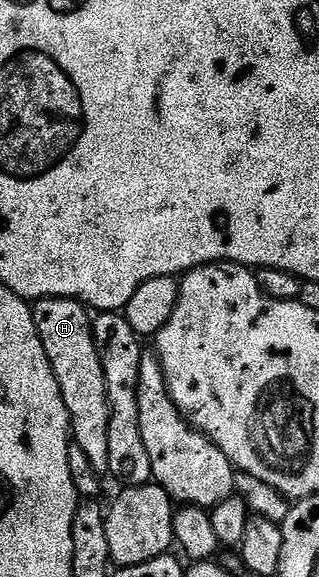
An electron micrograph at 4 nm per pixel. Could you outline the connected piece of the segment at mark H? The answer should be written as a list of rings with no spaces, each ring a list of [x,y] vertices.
[[[40,297],[34,302],[33,312],[37,323],[37,335],[41,335],[45,355],[49,355],[53,375],[57,375],[57,383],[61,387],[61,399],[65,399],[65,411],[69,411],[73,443],[81,447],[81,451],[85,451],[85,456],[88,457],[96,473],[106,474],[109,463],[109,399],[107,398],[105,371],[97,355],[97,343],[93,343],[92,314],[86,305],[74,301],[72,297]]]

